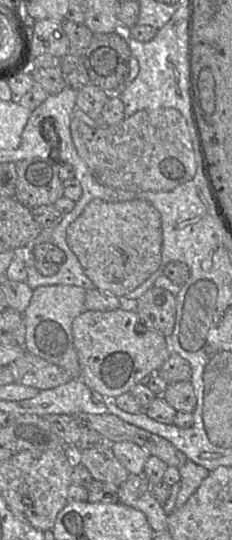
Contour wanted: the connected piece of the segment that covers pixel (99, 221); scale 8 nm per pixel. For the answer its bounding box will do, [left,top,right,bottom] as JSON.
[66,199,162,297]

